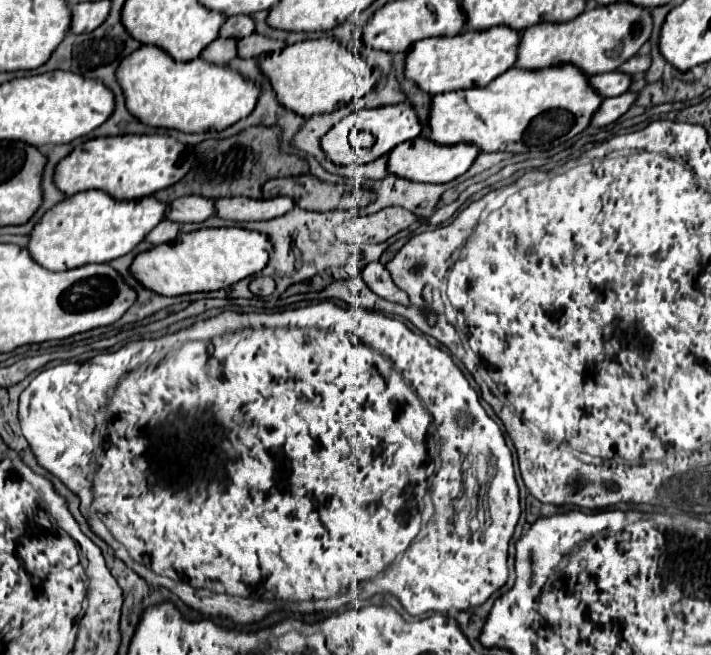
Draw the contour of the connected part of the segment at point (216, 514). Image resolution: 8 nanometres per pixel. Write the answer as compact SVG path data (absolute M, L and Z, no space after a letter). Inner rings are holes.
M323 300L323 301L319 301L319 302L316 302L316 303L311 303L311 304L309 304L309 305L307 305L307 306L305 306L305 307L299 307L299 308L297 308L297 309L292 309L292 310L285 310L285 311L281 311L281 312L280 312L280 311L278 311L278 312L275 312L275 313L268 313L268 312L262 312L262 313L238 313L238 312L236 312L236 311L232 311L232 310L225 310L225 311L223 311L223 312L220 312L220 314L218 314L218 316L212 316L212 318L208 318L208 319L206 319L206 320L202 320L202 322L194 322L194 324L192 324L192 326L188 326L188 328L185 328L185 329L182 329L182 330L180 330L180 331L178 331L178 332L175 332L175 333L172 333L172 334L168 334L168 335L165 335L165 336L162 336L162 338L156 338L156 339L139 339L139 340L136 340L136 342L128 342L128 344L126 344L126 346L122 346L122 348L120 348L120 350L118 350L118 352L105 352L105 351L103 351L103 352L100 352L100 353L98 353L98 354L96 354L96 356L94 356L94 357L93 357L93 358L92 358L92 360L86 360L86 362L64 362L64 364L58 364L58 366L54 366L54 368L46 368L46 370L42 370L42 372L40 372L40 374L38 374L38 376L36 376L36 378L34 378L34 380L32 380L32 382L30 382L30 384L28 384L28 388L26 388L26 390L24 390L24 392L22 392L22 394L20 394L20 404L18 404L18 420L20 420L20 430L22 430L22 434L24 434L24 438L26 438L26 440L28 440L28 444L30 444L30 448L32 448L32 452L34 452L34 456L36 456L36 460L38 460L38 464L40 464L40 466L42 466L42 468L46 468L46 470L48 470L48 472L50 472L50 474L54 474L54 476L56 476L56 478L58 478L58 480L60 480L60 482L62 482L62 484L64 484L64 486L66 486L66 488L68 488L68 490L72 490L72 492L74 492L74 494L76 494L76 496L78 496L78 498L80 498L80 512L82 512L82 514L84 514L84 518L86 518L86 520L87 520L87 521L88 521L88 524L89 524L89 526L90 526L90 529L91 529L91 530L92 530L92 532L94 532L94 533L95 533L95 534L96 534L96 535L97 535L97 536L99 536L99 537L100 537L100 538L101 538L101 539L102 539L102 540L104 540L104 541L105 541L105 542L106 542L106 543L107 543L107 544L108 544L108 545L109 545L109 546L110 546L110 547L111 547L111 548L112 548L112 549L113 549L113 551L114 551L114 555L115 555L115 556L116 556L116 557L117 557L117 558L118 558L118 559L121 559L121 560L122 560L122 561L123 561L123 562L124 562L124 563L125 563L125 564L126 564L126 565L127 565L127 566L128 566L128 567L129 567L129 568L131 568L131 569L132 569L132 570L134 570L134 571L135 571L135 572L136 572L136 573L137 573L137 574L138 574L138 575L139 575L139 576L142 576L142 578L143 578L143 579L145 579L145 581L146 581L146 582L147 582L147 583L148 583L148 584L149 584L149 585L150 585L150 586L151 586L151 587L153 587L153 588L158 588L158 587L165 587L165 588L167 588L167 589L169 589L169 590L170 590L170 591L171 591L171 592L172 592L172 593L173 593L173 594L175 594L175 595L176 595L176 596L178 596L178 598L179 598L179 599L180 599L180 600L181 600L181 601L183 601L183 602L184 602L184 604L186 604L186 605L187 605L187 606L188 606L188 607L190 607L190 608L191 608L191 609L193 609L193 610L196 610L196 611L198 611L198 612L200 612L200 613L201 613L201 614L202 614L202 615L203 615L203 616L205 616L205 617L211 617L211 618L226 618L226 619L229 619L229 620L231 620L231 621L232 621L232 622L234 622L234 623L236 623L236 625L240 625L240 626L245 626L245 625L248 625L248 624L252 624L252 622L258 622L258 621L260 621L260 620L262 620L262 619L263 619L263 618L264 618L264 617L265 617L265 616L266 616L266 615L267 615L267 614L269 614L269 613L271 613L271 612L272 612L272 611L273 611L273 609L274 609L274 608L278 608L278 610L279 610L279 609L280 609L280 610L282 610L282 611L285 611L285 612L288 612L288 613L292 613L292 614L298 614L298 615L301 615L301 614L302 614L302 615L304 615L304 614L309 614L309 613L317 613L317 612L318 612L318 613L333 613L333 612L337 612L337 611L338 611L338 610L339 610L339 609L340 609L340 608L341 608L341 607L343 607L343 606L345 606L345 605L346 605L346 604L348 604L348 603L349 603L349 602L350 602L350 600L354 600L354 598L358 598L358 596L362 596L362 598L364 598L364 594L362 594L362 592L360 592L360 590L361 590L361 588L364 588L364 584L366 584L366 588L364 588L364 589L363 589L363 591L364 591L364 592L372 592L372 594L392 594L392 596L394 596L394 598L398 598L398 600L400 600L400 604L402 604L402 606L404 606L404 610L406 610L406 612L408 612L408 614L410 614L410 616L420 616L420 614L424 614L424 612L442 612L442 614L446 614L446 612L450 612L450 610L452 610L452 608L454 608L454 610L470 610L470 608L475 608L475 609L474 609L474 611L473 611L473 613L474 613L474 615L477 615L477 616L480 616L480 617L481 617L481 618L486 618L486 617L487 617L487 616L488 616L488 614L489 614L489 612L490 612L490 610L491 610L491 608L492 608L492 606L493 606L493 604L494 604L494 601L495 601L495 600L496 600L496 599L497 599L497 598L499 598L499 597L500 597L500 595L502 595L502 594L504 594L504 593L506 593L506 592L507 592L507 591L508 591L508 590L510 590L510 588L512 588L512 586L513 586L513 585L514 585L514 582L515 582L515 580L516 580L516 574L515 574L515 569L514 569L514 562L515 562L515 553L516 553L516 549L515 549L515 545L514 545L514 543L513 543L513 539L519 539L519 538L520 538L520 536L521 536L521 526L522 526L522 525L523 525L523 524L524 524L524 523L525 523L525 522L526 522L526 512L525 512L525 510L526 510L526 497L527 497L527 495L528 495L528 490L527 490L527 488L526 488L526 486L525 486L525 484L524 484L524 482L523 482L523 480L522 480L522 477L521 477L521 474L520 474L520 469L519 469L519 464L518 464L518 456L517 456L517 454L516 454L516 449L515 449L515 448L514 448L514 445L513 445L513 443L512 443L512 441L511 441L511 439L510 439L510 437L509 437L509 436L508 436L508 434L507 434L507 433L506 433L506 431L505 431L505 428L504 428L504 425L503 425L503 424L502 424L502 422L501 422L501 421L500 421L500 419L499 419L499 418L498 418L498 417L497 417L497 416L496 416L496 414L495 414L495 412L494 412L494 411L493 411L493 409L492 409L492 408L491 408L491 407L490 407L490 405L489 405L489 404L488 404L488 403L486 403L486 402L485 402L485 401L484 401L484 400L483 400L483 399L481 399L481 400L480 400L480 402L478 402L478 394L476 394L476 392L474 392L474 390L472 390L472 386L470 386L470 384L468 384L468 380L472 380L472 381L471 381L471 382L470 382L470 383L471 383L471 384L474 384L474 379L473 379L473 377L472 377L472 375L471 375L471 374L470 374L470 373L469 373L469 372L468 372L468 371L467 371L467 370L466 370L466 368L465 368L465 367L464 367L464 366L463 366L463 365L462 365L462 364L461 364L461 361L459 361L459 360L458 360L458 359L457 359L457 358L455 358L455 357L453 357L453 356L452 356L452 355L451 355L451 354L450 354L450 353L449 353L449 351L448 351L448 350L447 350L447 352L446 352L446 350L442 350L442 348L438 348L438 346L432 346L432 344L430 344L430 342L428 342L428 340L426 340L426 338L424 338L424 336L420 336L420 334L414 334L414 332L412 332L412 330L410 330L410 328L408 328L408 326L406 326L406 324L404 324L404 322L400 322L400 320L396 320L396 318L390 318L390 316L384 316L384 314L380 314L380 312L370 312L370 310L362 310L362 308L354 308L354 306L350 306L350 308L340 308L340 306L337 306L337 305L336 305L336 304L334 304L334 303L333 303L333 302L332 302L332 301L329 301L329 300ZM166 348L172 348L172 350L170 350L170 352L166 352L166 354L164 354L164 358L162 358L162 360L158 360L158 350L166 350ZM102 404L106 404L106 406L104 406L104 412L108 412L108 414L110 414L110 418L112 418L112 426L108 426L108 448L106 448L106 458L104 458L104 460L102 460L102 462L98 462L98 470L96 470L96 476L94 476L94 494L92 494L92 480L90 480L90 452L92 452L92 446L94 446L94 444L92 444L92 432L94 432L94 414L96 414L96 410L98 410L98 408L102 408ZM478 452L482 452L482 456L484 456L484 458L486 458L486 462L488 462L488 474L492 474L492 478L488 478L488 482L490 482L490 484L488 484L488 492L486 492L486 502L488 502L488 516L486 516L486 520L484 520L484 522L482 522L482 524L480 524L480 528L478 528L478 530L476 530L476 532L470 532L470 534L466 534L466 536L458 536L458 532L456 532L456 526L454 526L454 523L455 523L455 522L456 522L456 520L457 520L457 516L458 516L458 513L459 513L459 512L460 512L460 511L461 511L461 510L462 510L462 509L463 509L463 508L465 508L465 507L466 507L466 506L467 506L467 503L469 503L469 505L470 505L470 507L471 507L471 509L472 509L472 511L474 511L474 510L475 510L475 509L476 509L476 508L477 508L477 505L478 505L478 491L479 491L479 488L480 488L480 486L479 486L479 483L478 483L478 481L477 481L477 474L476 474L476 472L477 472L477 470L476 470L476 467L475 467L475 464L474 464L474 460L476 460L476 458L478 458ZM90 502L92 502L92 508L94 508L94 510L96 510L96 514L98 514L98 516L100 516L100 519L99 519L99 517L92 517L92 514L90 514ZM138 540L140 540L140 542L144 542L144 546L146 546L146 544L148 544L148 548L146 548L146 550L144 550L144 552L148 552L148 556L150 556L150 567L149 567L149 566L145 566L145 565L144 565L144 564L141 564L141 563L136 563L136 562L135 562L135 561L134 561L134 560L138 560L138 558L136 558L136 556L138 556L138 548L136 548L136 546L138 546ZM176 570L178 570L178 572L182 572L182 574L184 574L184 576L186 576L186 581L179 581L179 582L177 582L177 583L176 583L176 582L172 582L172 580L171 580L171 579L170 579L170 578L174 578L174 572L176 572ZM208 580L212 580L212 582L218 582L218 584L220 584L220 586L222 586L222 588L224 588L224 594L216 594L216 593L214 593L214 592L212 592L212 591L209 591L209 590L208 590ZM260 596L270 596L270 598L274 598L274 600L283 600L283 601L278 601L278 605L277 605L277 604L276 604L276 603L275 603L275 602L273 602L273 601L266 601L266 600L262 600L262 598L260 598Z

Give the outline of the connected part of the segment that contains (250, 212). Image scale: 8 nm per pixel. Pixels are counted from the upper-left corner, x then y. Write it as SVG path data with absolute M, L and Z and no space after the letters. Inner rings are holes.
M278 196L272 200L252 200L252 198L218 198L214 200L214 216L234 222L248 220L270 220L286 214L294 208L288 196Z

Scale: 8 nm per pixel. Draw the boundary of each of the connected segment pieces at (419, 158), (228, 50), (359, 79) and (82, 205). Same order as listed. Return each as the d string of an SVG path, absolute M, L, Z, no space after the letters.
M418 136L414 140L408 140L404 144L398 144L390 154L388 154L388 162L386 168L390 174L412 180L412 182L452 182L454 178L458 178L460 174L464 174L474 156L478 156L478 148L470 148L470 144L456 144L456 146L440 146L440 144L430 144L430 140L426 140L424 136Z
M216 38L206 46L206 50L202 50L200 58L210 64L228 64L232 58L236 58L236 40Z
M332 38L296 42L280 52L262 54L256 60L272 84L276 102L302 118L334 112L340 106L366 96L366 92L374 86L372 68L350 48Z
M100 190L78 192L74 196L66 196L38 220L28 234L26 248L34 262L52 272L66 268L72 270L90 262L110 262L128 254L136 244L140 244L146 232L164 220L164 210L166 204L152 196L122 202Z

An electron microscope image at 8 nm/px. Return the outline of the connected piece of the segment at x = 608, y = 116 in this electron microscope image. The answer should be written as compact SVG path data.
M624 92L622 96L614 96L614 98L604 98L600 108L596 110L596 114L590 120L590 126L608 126L614 120L618 120L632 104L634 104L636 94L634 92Z

